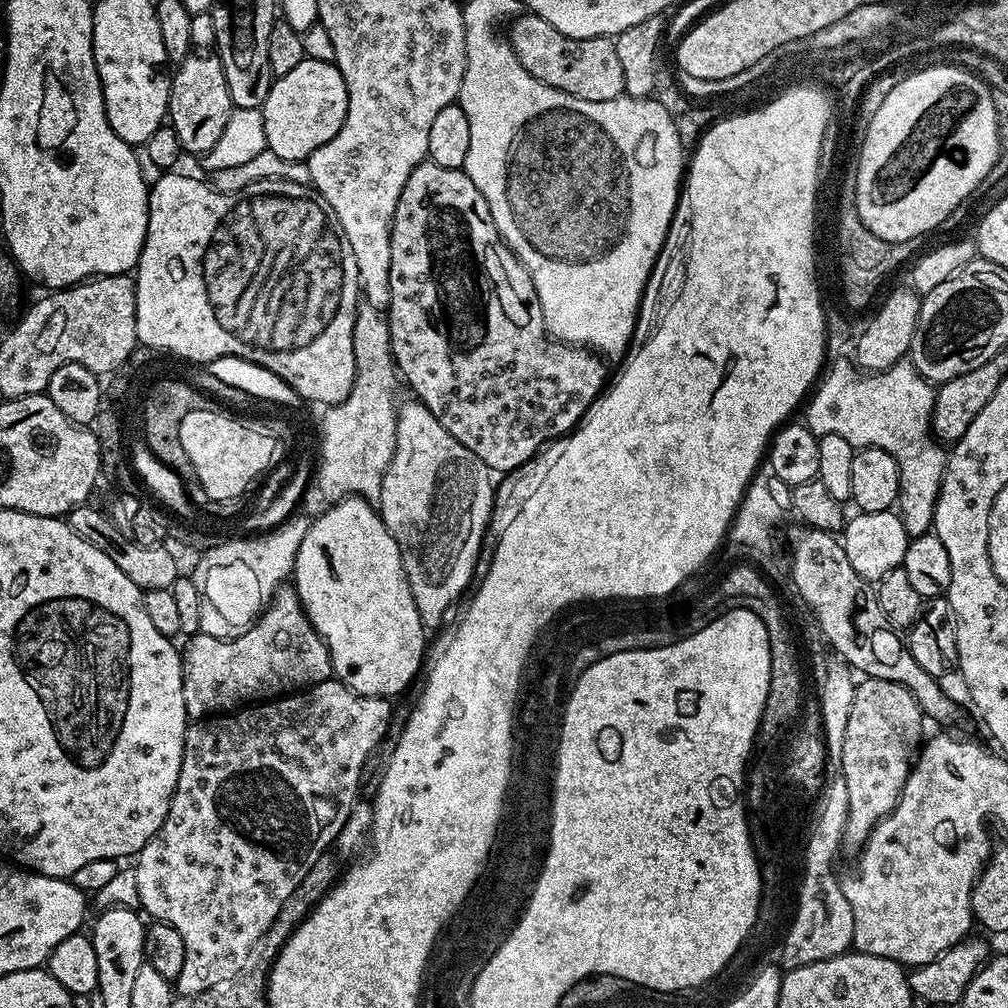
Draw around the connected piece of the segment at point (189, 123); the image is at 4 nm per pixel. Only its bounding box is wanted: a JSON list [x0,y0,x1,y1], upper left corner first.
[168,54,234,158]

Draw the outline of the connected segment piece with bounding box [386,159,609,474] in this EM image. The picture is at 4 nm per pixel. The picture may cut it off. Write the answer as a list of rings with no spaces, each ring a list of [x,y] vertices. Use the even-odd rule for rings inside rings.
[[[425,159],[423,164],[412,171],[410,178],[406,178],[406,186],[402,186],[402,194],[398,198],[398,206],[392,219],[390,302],[386,315],[392,343],[392,357],[396,359],[396,367],[403,383],[405,380],[416,391],[415,399],[425,404],[430,414],[434,414],[434,418],[438,418],[438,422],[442,422],[442,426],[446,426],[446,430],[450,430],[450,434],[458,438],[458,442],[462,442],[466,450],[474,450],[474,454],[478,454],[478,458],[482,458],[482,462],[496,474],[498,472],[507,474],[522,467],[546,444],[571,433],[584,417],[584,412],[604,391],[606,381],[609,379],[608,368],[603,364],[605,361],[591,348],[566,344],[548,335],[532,275],[524,269],[522,261],[505,244],[498,226],[494,226],[490,206],[486,206],[486,198],[482,198],[482,190],[478,190],[478,186],[470,182],[463,168],[438,166],[432,160]]]

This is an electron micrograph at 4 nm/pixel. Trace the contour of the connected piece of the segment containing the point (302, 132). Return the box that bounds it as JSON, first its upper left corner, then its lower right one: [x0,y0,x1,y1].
[262,58,347,161]

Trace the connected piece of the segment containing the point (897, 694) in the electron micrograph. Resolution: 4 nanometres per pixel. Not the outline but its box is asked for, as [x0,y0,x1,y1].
[842,678,926,849]

